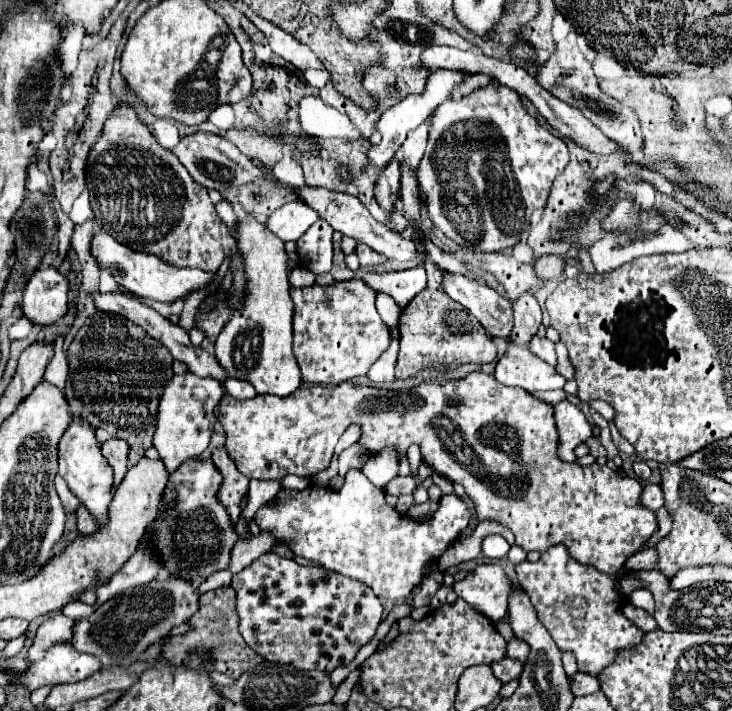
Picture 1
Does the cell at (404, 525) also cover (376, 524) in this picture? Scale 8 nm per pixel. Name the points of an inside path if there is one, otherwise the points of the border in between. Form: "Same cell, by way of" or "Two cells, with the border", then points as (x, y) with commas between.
Same cell, by way of (383, 536)

